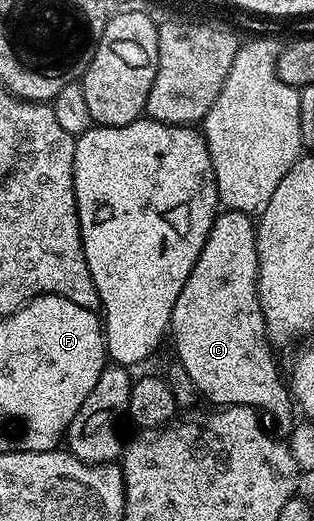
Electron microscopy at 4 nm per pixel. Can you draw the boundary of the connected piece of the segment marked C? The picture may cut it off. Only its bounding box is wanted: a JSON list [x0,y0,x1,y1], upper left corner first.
[169,209,293,436]

